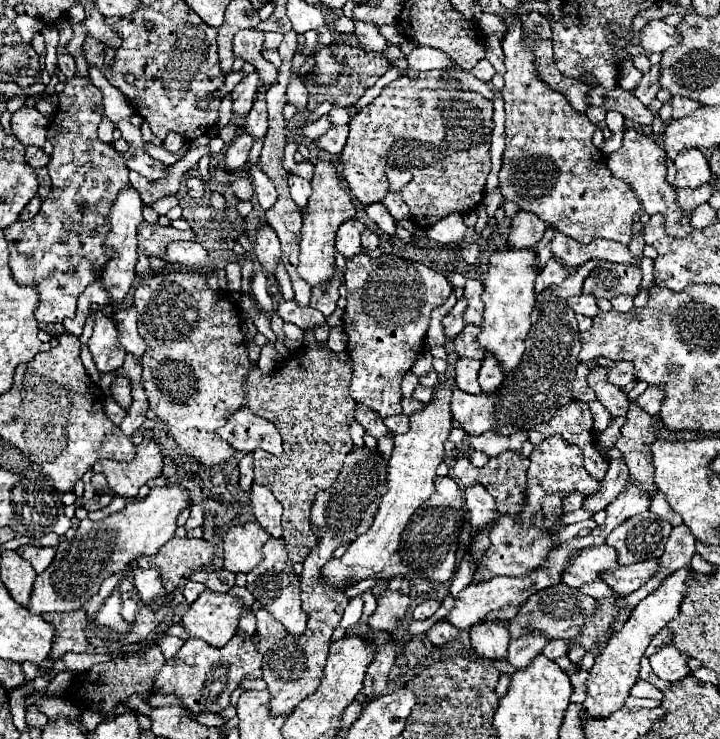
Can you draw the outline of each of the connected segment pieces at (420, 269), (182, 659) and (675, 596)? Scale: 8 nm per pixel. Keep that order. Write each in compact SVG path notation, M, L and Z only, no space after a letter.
M360 254L348 260L344 278L348 288L344 332L348 334L348 354L354 364L350 396L382 418L402 414L400 382L422 352L430 312L446 302L452 286L440 272L392 254L378 258Z
M236 634L226 646L214 648L200 638L188 638L178 654L162 666L154 678L154 692L162 696L176 696L186 714L196 720L202 712L220 714L230 706L230 694L244 678L262 678L262 654L256 652L252 640Z
M682 568L676 574L672 574L670 578L664 580L664 584L650 596L646 596L630 614L630 618L626 620L626 624L622 626L622 630L618 630L616 634L612 634L612 638L608 640L608 646L604 648L604 652L594 660L592 670L588 672L590 678L586 682L586 702L582 704L582 718L590 720L590 718L608 718L612 712L620 710L626 702L626 698L630 696L632 686L638 682L638 664L640 658L644 656L644 650L648 648L648 644L652 642L652 638L670 622L678 616L678 606L686 594L686 580L690 578L690 568Z

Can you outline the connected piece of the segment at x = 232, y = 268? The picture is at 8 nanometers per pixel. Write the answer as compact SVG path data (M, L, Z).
M230 262L230 264L226 266L226 278L228 278L228 290L230 290L230 292L240 292L240 286L242 286L240 262Z

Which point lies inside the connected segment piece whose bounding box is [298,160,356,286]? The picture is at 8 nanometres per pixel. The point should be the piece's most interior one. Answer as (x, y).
(330, 205)

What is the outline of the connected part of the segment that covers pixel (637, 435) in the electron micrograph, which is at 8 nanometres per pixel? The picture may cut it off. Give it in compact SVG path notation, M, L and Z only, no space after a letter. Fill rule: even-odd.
M630 402L628 414L626 414L626 424L622 426L622 436L616 442L616 448L622 452L630 474L638 480L640 486L646 486L646 490L654 490L654 480L652 480L652 454L650 454L650 444L658 438L652 432L654 418L642 410L636 402Z

